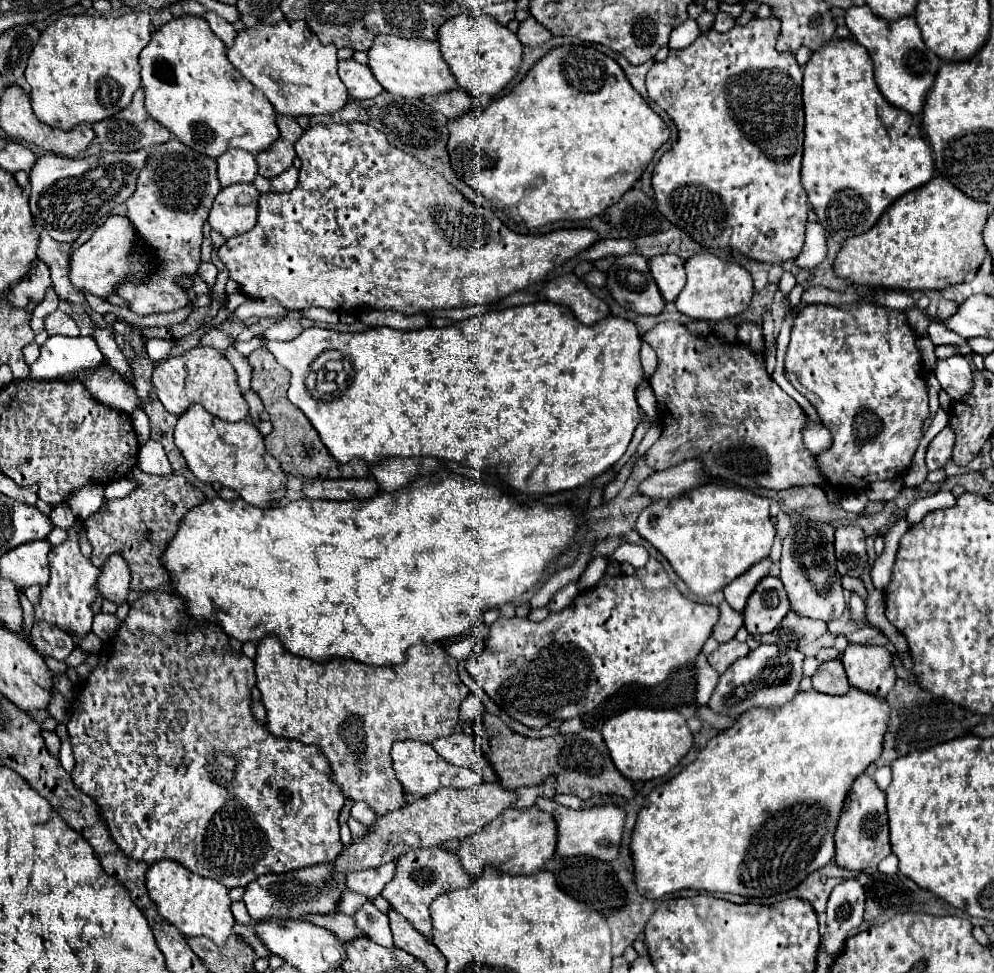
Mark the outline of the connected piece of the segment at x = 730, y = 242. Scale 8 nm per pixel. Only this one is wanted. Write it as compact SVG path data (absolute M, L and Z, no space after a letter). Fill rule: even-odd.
M776 17L752 19L748 25L726 33L714 29L682 51L670 51L668 59L654 63L646 75L646 89L678 127L678 143L660 157L652 173L658 209L670 223L686 231L706 249L732 247L750 259L782 263L796 259L804 245L808 223L808 197L800 181L804 109L802 69L794 55L774 49L780 33ZM774 231L774 237L768 233Z

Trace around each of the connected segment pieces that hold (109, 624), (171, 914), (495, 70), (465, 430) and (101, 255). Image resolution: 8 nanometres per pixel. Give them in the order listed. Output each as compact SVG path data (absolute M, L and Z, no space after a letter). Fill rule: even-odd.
M98 613L96 617L94 617L94 623L92 623L92 631L100 637L100 639L112 639L114 635L116 635L116 631L118 631L118 627L120 627L120 621L118 621L118 617L114 617L114 615L104 615L104 613Z
M162 859L148 869L146 887L148 887L150 899L158 907L158 913L186 937L204 935L212 939L216 945L224 945L226 939L230 937L230 931L236 919L230 911L232 901L228 897L228 889L222 887L220 883L206 877L198 877L196 873L188 871L176 861Z
M460 15L448 19L438 31L438 43L442 47L442 57L448 63L456 83L474 97L494 97L498 95L518 73L522 61L522 43L504 25L496 23L492 17Z
M548 301L492 311L482 317L456 321L448 327L426 327L418 331L398 331L390 327L376 327L364 333L338 333L332 329L310 327L310 329L304 329L300 337L284 343L264 341L260 337L254 337L252 341L248 341L248 347L268 349L276 357L276 361L290 371L288 399L304 411L304 415L310 419L310 423L318 431L322 443L328 447L330 455L338 459L340 463L348 463L354 457L370 465L376 465L386 457L438 457L438 459L456 461L460 465L470 465L482 471L490 471L502 481L506 481L514 491L522 495L532 495L532 497L576 489L588 483L590 479L598 477L612 465L616 465L618 459L626 453L632 433L640 421L640 411L636 403L636 387L644 381L642 365L640 365L640 345L642 341L640 341L638 329L628 319L606 317L598 321L596 325L588 327L580 323L570 309L556 303L548 303Z
M110 215L92 233L92 237L70 255L68 263L70 283L78 291L88 291L96 297L106 297L114 293L114 287L122 283L122 279L142 279L146 271L150 271L152 259L140 247L136 247L136 239L138 237L134 237L128 219L124 219L122 215Z

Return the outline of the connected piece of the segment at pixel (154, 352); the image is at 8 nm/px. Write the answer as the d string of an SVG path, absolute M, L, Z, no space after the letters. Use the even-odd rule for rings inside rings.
M148 339L146 341L146 353L152 361L160 361L162 357L166 357L170 353L170 349L176 345L176 339L164 341L164 339Z

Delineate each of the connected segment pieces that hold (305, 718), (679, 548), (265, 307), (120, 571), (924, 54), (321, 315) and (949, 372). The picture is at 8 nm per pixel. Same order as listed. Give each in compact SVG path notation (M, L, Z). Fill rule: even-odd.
M268 635L258 643L256 677L256 687L262 693L262 705L266 709L266 727L272 735L296 739L306 745L318 745L322 755L330 761L330 779L344 791L344 797L368 803L378 817L404 807L404 791L392 769L392 743L406 739L432 743L438 737L452 735L454 725L460 719L458 707L468 695L468 687L458 677L456 659L438 643L418 643L410 647L404 665L368 667L350 659L314 663L310 659L290 655L280 639Z
M704 483L680 497L652 501L636 519L638 533L650 541L684 579L692 593L706 597L770 553L776 529L770 521L770 499L722 483Z
M246 299L238 309L236 309L236 317L238 319L248 319L252 315L256 317L286 317L290 311L286 311L286 307L282 307L276 299Z
M112 555L104 565L102 573L98 577L98 593L116 603L122 605L128 595L128 585L130 585L130 569L122 555Z
M862 5L862 7L848 9L846 25L852 31L852 35L856 37L856 41L868 49L868 53L874 61L876 83L878 83L882 95L888 99L888 103L902 111L908 111L910 115L922 113L926 95L934 85L934 79L936 79L938 69L942 67L942 61L936 57L934 51L930 51L924 45L914 15L888 23L888 21L876 17L868 5Z
M306 309L306 311L296 311L300 317L312 319L312 321L322 321L322 323L338 323L338 313L336 311L326 311L326 309Z
M952 355L950 359L938 359L934 375L940 381L942 389L952 399L960 399L972 389L972 369L966 357L962 355Z

